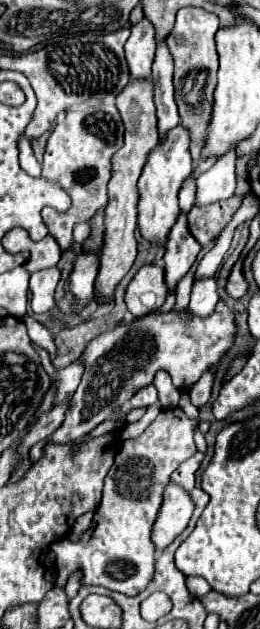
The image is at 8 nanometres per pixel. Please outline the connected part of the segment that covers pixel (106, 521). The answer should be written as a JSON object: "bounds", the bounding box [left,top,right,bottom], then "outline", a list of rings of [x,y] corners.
{"bounds":[53,408,199,596],"outline":[[[179,408],[161,410],[139,438],[125,440],[115,462],[105,476],[101,504],[97,506],[93,526],[77,542],[53,542],[55,552],[55,588],[65,588],[71,574],[81,572],[81,586],[105,586],[125,596],[137,596],[153,578],[155,548],[151,544],[151,526],[159,512],[163,490],[173,470],[197,448],[193,442],[199,418],[189,418]]]}

